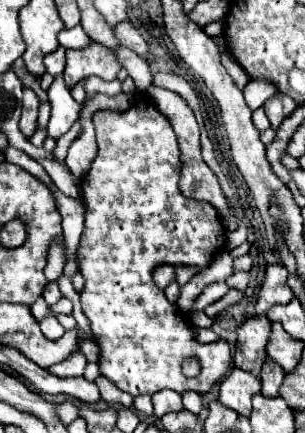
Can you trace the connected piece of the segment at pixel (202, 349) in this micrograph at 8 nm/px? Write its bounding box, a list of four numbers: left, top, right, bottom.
[77,98,231,396]

